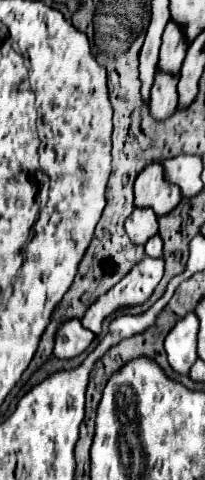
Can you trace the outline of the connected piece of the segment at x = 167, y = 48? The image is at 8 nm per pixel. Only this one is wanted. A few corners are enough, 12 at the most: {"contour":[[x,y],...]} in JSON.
{"contour":[[176,23],[162,35],[158,69],[180,75],[186,55],[184,35]]}

